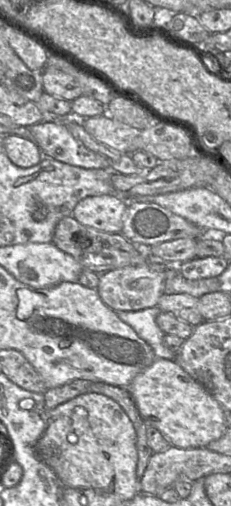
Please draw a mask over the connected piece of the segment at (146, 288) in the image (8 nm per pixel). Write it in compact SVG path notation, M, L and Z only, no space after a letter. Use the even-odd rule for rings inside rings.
M148 265L126 266L99 275L97 292L102 301L115 312L137 311L158 305L165 292L167 272L152 270Z

